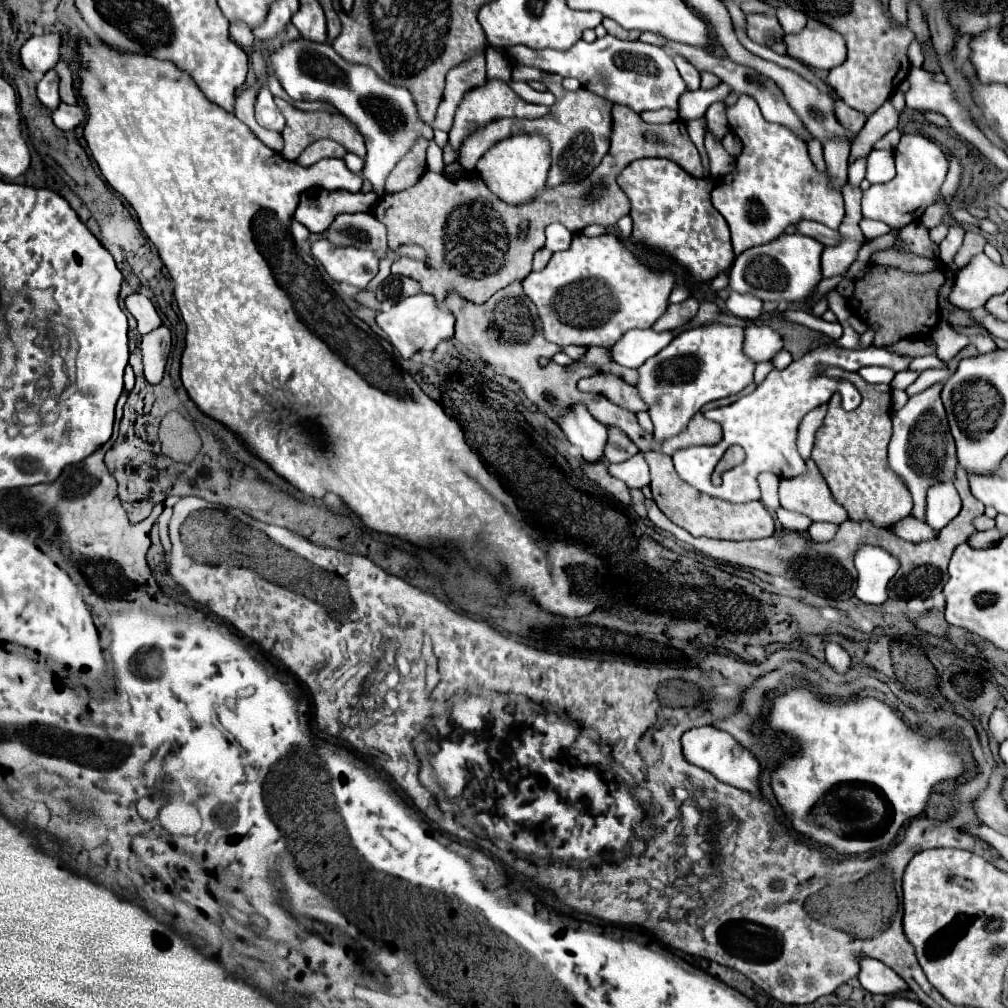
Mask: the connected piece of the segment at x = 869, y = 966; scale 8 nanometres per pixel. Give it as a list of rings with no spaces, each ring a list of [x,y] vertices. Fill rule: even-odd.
[[[861,958],[861,972],[859,982],[861,986],[871,994],[883,994],[883,996],[895,996],[899,992],[907,992],[909,986],[901,976],[897,976],[889,966],[885,966],[879,960]]]

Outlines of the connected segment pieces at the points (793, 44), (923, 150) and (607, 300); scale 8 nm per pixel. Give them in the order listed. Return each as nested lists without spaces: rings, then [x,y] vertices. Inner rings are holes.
[[[809,20],[799,34],[785,36],[785,46],[787,56],[817,70],[831,70],[847,58],[843,38],[817,20]]]
[[[905,134],[901,136],[899,146],[895,148],[895,166],[897,174],[893,180],[885,184],[873,184],[863,192],[863,216],[871,220],[881,220],[891,228],[903,228],[909,222],[917,222],[927,206],[931,206],[937,198],[937,192],[945,180],[949,162],[943,150],[929,138],[921,134]]]
[[[575,234],[573,240],[571,240],[571,246],[569,246],[567,250],[555,252],[555,254],[551,256],[549,264],[547,264],[543,270],[531,272],[531,274],[523,280],[523,292],[525,292],[525,296],[537,306],[537,312],[539,312],[539,318],[541,318],[541,324],[543,324],[543,336],[545,336],[545,340],[549,340],[549,342],[553,342],[553,344],[557,344],[557,346],[575,344],[575,346],[585,346],[585,348],[589,348],[589,346],[613,348],[629,330],[633,330],[633,328],[651,328],[651,326],[665,314],[665,310],[667,310],[667,298],[669,298],[673,286],[675,286],[675,276],[673,276],[671,272],[653,272],[653,270],[649,270],[643,262],[639,262],[639,260],[635,258],[633,252],[629,252],[629,250],[625,248],[625,244],[623,244],[615,234],[603,234],[603,236],[597,236],[597,238],[589,238],[589,236],[585,236],[585,234]]]

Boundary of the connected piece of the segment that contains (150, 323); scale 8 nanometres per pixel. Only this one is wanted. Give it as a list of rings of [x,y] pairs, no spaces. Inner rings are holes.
[[[131,294],[127,300],[127,310],[135,316],[137,320],[137,330],[141,336],[153,332],[153,328],[159,328],[161,326],[161,318],[155,310],[155,306],[151,304],[151,300],[143,294]]]

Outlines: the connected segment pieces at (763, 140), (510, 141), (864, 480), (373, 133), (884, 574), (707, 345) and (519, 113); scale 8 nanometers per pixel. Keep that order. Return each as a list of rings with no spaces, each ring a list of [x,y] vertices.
[[[741,94],[733,106],[725,106],[725,112],[727,112],[727,120],[729,120],[731,130],[743,142],[743,152],[737,158],[737,170],[729,176],[723,176],[715,184],[715,188],[711,190],[711,202],[717,208],[717,212],[729,224],[735,254],[739,256],[747,248],[753,248],[759,246],[759,244],[767,244],[767,242],[775,240],[777,236],[783,234],[783,230],[789,224],[797,224],[801,220],[815,220],[815,222],[821,222],[821,224],[837,230],[841,220],[843,220],[843,214],[845,214],[843,196],[827,186],[827,176],[825,174],[815,170],[815,166],[811,164],[809,154],[807,154],[807,144],[801,142],[801,138],[797,138],[791,130],[787,130],[779,124],[767,122],[761,116],[761,110],[759,110],[757,102],[751,96]]]
[[[519,134],[497,142],[477,162],[475,172],[485,180],[487,188],[507,204],[525,204],[545,190],[549,170],[549,142],[537,134]]]
[[[825,368],[833,380],[849,380],[861,392],[863,402],[853,412],[843,410],[841,394],[833,394],[823,426],[815,434],[811,460],[817,464],[837,504],[843,504],[851,520],[869,520],[877,526],[889,526],[911,514],[911,494],[887,468],[887,444],[891,438],[891,386],[869,384],[857,372],[843,368]]]
[[[299,38],[281,44],[271,52],[269,58],[273,74],[293,100],[331,102],[341,114],[357,124],[367,144],[367,156],[361,176],[363,180],[369,180],[373,184],[375,192],[383,192],[387,174],[397,164],[397,160],[413,146],[417,136],[423,136],[427,140],[433,138],[433,130],[417,118],[417,110],[407,88],[385,84],[369,66],[347,64],[329,44],[317,44]]]
[[[863,546],[863,548],[859,548],[857,554],[855,554],[855,568],[857,568],[857,572],[859,572],[855,596],[857,596],[861,602],[865,602],[865,604],[883,604],[883,602],[885,602],[887,582],[893,578],[893,574],[895,574],[897,568],[899,568],[897,558],[893,558],[887,550],[879,548],[879,546]]]
[[[715,324],[707,328],[691,328],[675,336],[667,348],[637,368],[639,378],[635,386],[641,400],[649,406],[647,412],[655,426],[651,450],[661,452],[663,440],[683,432],[703,404],[739,394],[747,384],[753,382],[753,368],[755,362],[743,354],[741,326]]]
[[[485,80],[483,86],[477,86],[473,90],[469,90],[469,94],[463,96],[457,112],[455,112],[455,118],[453,118],[453,126],[449,130],[449,146],[453,148],[457,160],[459,160],[459,154],[461,154],[461,146],[465,142],[467,136],[471,136],[473,132],[485,128],[489,122],[493,120],[501,120],[501,118],[529,118],[529,120],[535,120],[535,118],[541,118],[541,116],[547,116],[549,114],[549,106],[539,106],[539,104],[529,104],[525,100],[521,100],[519,96],[513,94],[513,90],[503,82],[503,80]]]

